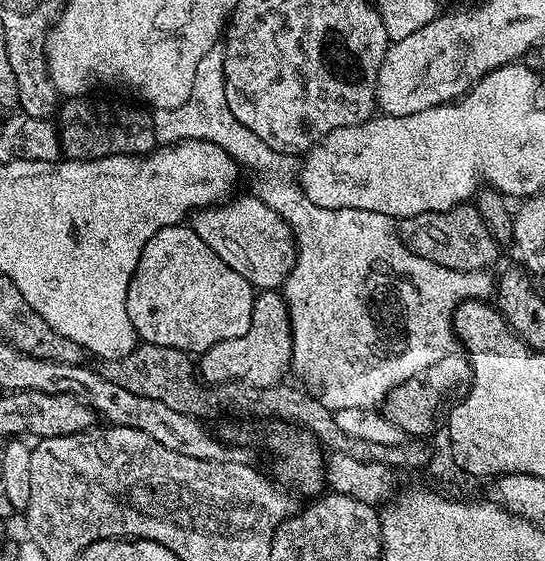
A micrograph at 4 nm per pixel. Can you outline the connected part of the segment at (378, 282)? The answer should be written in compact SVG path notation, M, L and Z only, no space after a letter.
M222 47L211 48L209 54L205 54L205 58L201 58L201 62L197 66L197 78L193 82L193 94L189 94L187 101L176 108L158 109L152 115L151 121L155 127L155 139L160 145L178 144L181 140L204 140L210 144L221 146L225 150L225 154L229 154L234 158L240 169L247 171L248 168L251 172L259 172L259 181L256 182L255 188L253 188L254 195L258 196L261 202L265 202L273 210L277 210L279 217L291 227L291 234L296 243L295 265L291 273L287 275L287 280L281 289L282 298L287 303L287 309L289 310L291 333L293 334L291 366L294 375L299 375L300 382L304 384L300 385L310 393L312 398L316 399L317 402L321 402L321 405L332 410L344 408L345 406L378 409L382 405L383 399L397 386L401 386L401 382L421 374L421 370L433 366L433 362L441 362L441 358L445 358L450 352L456 351L457 337L453 327L455 307L468 300L481 300L490 297L490 292L492 295L493 276L490 276L492 274L490 271L453 271L445 266L439 266L437 262L415 256L406 248L398 236L397 224L392 217L373 210L322 208L313 202L309 202L309 198L303 193L303 188L299 185L297 179L296 161L292 157L283 156L280 152L275 152L269 146L265 146L265 142L261 142L261 138L257 138L257 134L253 134L253 130L245 130L245 126L241 126L241 122L237 122L237 118L233 118L233 110L229 110L229 102L225 102L225 70L223 69Z

